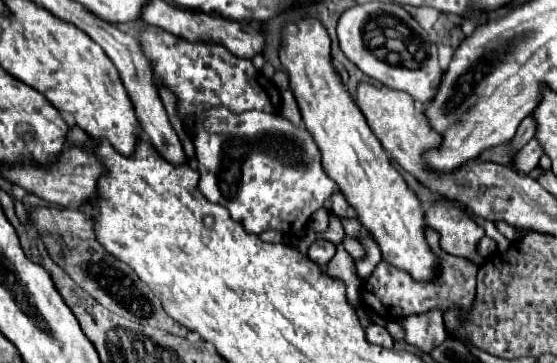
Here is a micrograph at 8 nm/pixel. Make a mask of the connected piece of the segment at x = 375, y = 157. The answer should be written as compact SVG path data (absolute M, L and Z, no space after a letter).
M302 19L286 25L280 61L290 77L302 121L322 151L322 165L328 177L336 181L362 227L378 243L382 259L406 271L414 281L436 281L440 259L426 241L428 225L424 221L424 207L390 163L390 157L350 99L346 87L340 85L340 77L330 61L330 37L322 23Z

